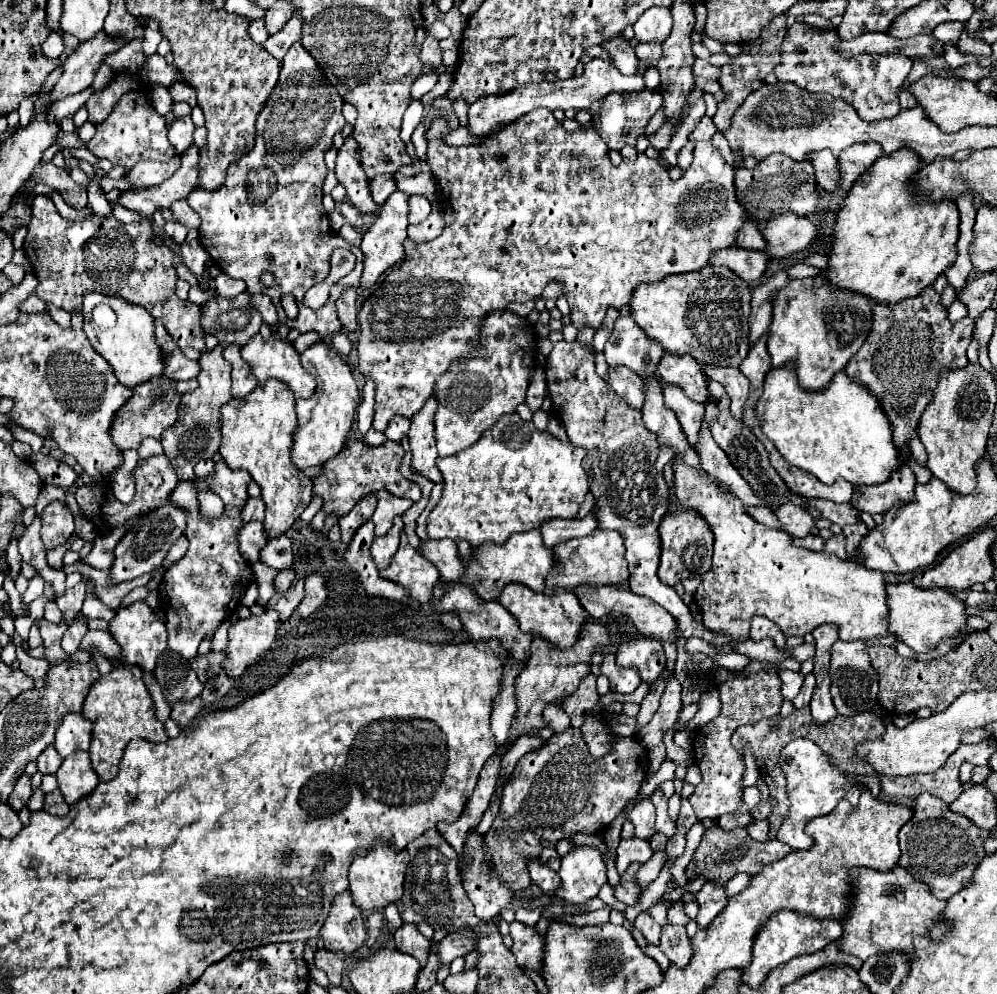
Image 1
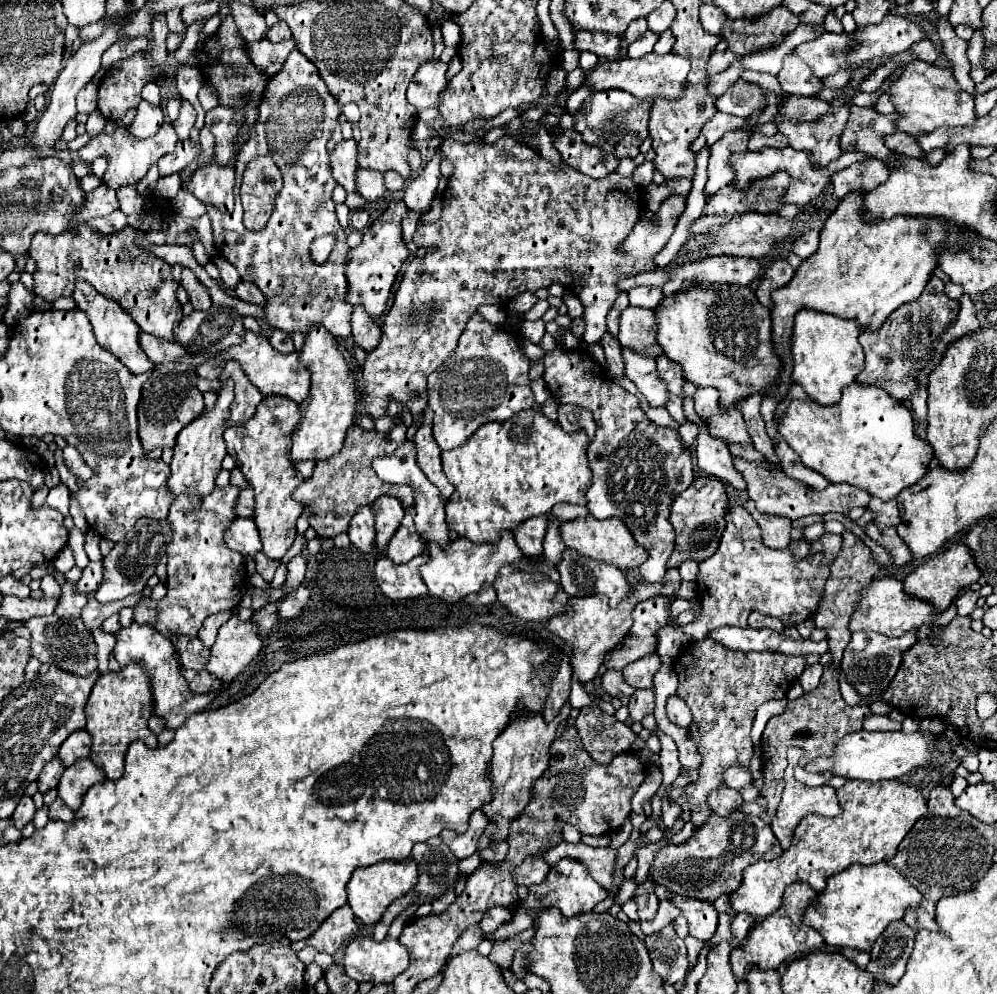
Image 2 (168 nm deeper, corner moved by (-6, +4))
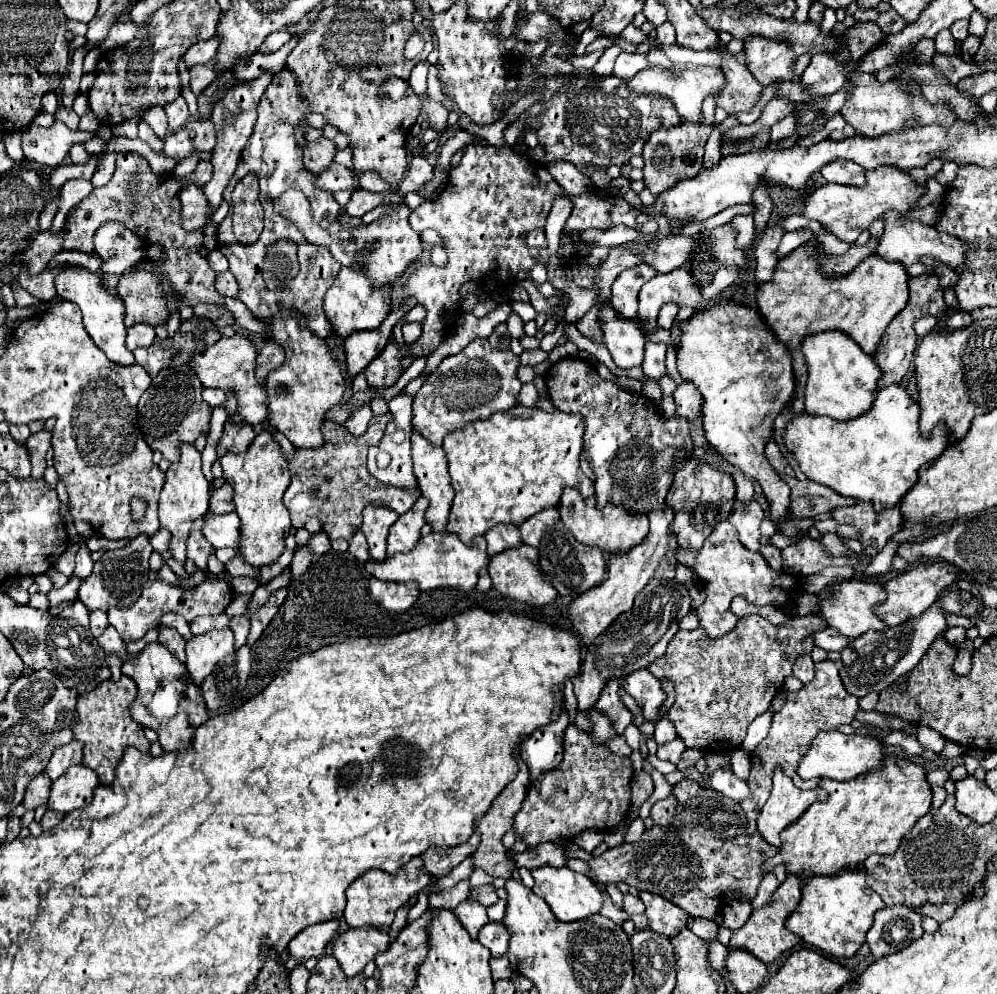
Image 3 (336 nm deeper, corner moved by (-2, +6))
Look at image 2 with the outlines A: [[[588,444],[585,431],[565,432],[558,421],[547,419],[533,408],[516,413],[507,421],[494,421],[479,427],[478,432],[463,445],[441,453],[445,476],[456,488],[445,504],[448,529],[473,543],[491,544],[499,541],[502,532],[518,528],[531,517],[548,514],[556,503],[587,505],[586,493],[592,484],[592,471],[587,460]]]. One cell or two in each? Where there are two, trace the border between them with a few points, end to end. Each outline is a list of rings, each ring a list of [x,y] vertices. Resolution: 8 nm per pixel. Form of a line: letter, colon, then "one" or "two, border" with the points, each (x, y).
A: one

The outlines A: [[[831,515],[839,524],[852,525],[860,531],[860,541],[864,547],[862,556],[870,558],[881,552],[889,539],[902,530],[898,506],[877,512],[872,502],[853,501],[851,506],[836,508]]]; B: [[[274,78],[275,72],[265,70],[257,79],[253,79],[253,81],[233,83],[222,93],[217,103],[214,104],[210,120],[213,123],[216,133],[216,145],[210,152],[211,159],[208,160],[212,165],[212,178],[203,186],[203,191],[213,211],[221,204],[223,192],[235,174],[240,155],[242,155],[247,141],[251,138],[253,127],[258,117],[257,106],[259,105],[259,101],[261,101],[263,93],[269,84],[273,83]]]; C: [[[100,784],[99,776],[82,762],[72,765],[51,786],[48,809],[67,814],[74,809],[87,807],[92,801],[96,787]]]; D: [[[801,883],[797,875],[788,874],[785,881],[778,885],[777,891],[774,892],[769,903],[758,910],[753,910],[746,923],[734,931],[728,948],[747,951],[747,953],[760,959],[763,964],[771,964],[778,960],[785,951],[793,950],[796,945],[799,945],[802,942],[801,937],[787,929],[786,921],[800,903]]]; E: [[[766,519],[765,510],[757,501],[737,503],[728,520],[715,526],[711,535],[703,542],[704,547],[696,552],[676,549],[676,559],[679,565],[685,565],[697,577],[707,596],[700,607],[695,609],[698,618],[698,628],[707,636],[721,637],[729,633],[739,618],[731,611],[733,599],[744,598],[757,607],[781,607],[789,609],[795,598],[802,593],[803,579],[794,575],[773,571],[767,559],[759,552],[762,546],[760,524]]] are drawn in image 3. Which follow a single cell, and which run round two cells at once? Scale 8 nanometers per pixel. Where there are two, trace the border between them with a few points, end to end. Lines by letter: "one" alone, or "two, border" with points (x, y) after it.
A: one
B: one
C: one
D: one
E: two, border (728, 519), (738, 533), (738, 538), (748, 548), (758, 552)

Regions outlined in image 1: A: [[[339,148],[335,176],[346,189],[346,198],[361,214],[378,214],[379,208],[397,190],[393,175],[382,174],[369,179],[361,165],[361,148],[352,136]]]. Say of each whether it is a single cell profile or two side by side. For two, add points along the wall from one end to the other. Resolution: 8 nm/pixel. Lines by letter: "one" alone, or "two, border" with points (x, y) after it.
A: two, border (370, 180), (370, 194), (379, 206)

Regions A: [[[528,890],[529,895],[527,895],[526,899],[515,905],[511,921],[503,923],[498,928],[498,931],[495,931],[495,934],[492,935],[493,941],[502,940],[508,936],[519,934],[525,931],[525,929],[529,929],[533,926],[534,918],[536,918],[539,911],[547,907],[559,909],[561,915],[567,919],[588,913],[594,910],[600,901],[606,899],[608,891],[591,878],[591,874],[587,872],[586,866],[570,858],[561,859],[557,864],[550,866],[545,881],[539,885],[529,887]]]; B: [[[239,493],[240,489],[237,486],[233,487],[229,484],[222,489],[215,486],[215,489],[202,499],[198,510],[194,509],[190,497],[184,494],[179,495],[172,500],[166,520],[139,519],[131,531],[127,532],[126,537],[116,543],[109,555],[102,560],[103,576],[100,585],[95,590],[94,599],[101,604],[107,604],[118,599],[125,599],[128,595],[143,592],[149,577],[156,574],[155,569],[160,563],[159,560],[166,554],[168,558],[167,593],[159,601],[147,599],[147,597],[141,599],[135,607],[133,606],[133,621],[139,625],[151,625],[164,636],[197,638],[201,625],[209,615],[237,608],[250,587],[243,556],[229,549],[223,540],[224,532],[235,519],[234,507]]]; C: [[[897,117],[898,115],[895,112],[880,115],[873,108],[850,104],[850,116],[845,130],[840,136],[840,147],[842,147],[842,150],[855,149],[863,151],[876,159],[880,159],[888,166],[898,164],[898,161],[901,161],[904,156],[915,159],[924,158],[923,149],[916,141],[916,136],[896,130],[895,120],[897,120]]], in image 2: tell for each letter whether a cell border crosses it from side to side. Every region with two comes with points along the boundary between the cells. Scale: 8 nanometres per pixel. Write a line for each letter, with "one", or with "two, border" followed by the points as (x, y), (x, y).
A: one
B: two, border (166, 519), (171, 529), (170, 540), (165, 547), (166, 553)
C: two, border (896, 130), (888, 133), (884, 137), (883, 143), (891, 153), (902, 156)

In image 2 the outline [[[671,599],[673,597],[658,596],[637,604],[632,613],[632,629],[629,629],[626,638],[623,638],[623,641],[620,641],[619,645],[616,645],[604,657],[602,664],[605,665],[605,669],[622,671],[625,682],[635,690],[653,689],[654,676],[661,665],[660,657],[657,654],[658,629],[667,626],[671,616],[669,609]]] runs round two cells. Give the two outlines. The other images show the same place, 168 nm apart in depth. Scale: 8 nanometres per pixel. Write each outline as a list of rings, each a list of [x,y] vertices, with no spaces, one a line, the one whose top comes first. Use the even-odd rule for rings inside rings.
[[[658,596],[637,604],[632,613],[632,629],[619,645],[606,653],[602,663],[605,669],[622,671],[627,665],[657,652],[658,629],[667,626],[671,599]]]
[[[655,652],[627,665],[622,670],[622,674],[625,682],[635,690],[653,689],[654,676],[660,665],[660,657]]]

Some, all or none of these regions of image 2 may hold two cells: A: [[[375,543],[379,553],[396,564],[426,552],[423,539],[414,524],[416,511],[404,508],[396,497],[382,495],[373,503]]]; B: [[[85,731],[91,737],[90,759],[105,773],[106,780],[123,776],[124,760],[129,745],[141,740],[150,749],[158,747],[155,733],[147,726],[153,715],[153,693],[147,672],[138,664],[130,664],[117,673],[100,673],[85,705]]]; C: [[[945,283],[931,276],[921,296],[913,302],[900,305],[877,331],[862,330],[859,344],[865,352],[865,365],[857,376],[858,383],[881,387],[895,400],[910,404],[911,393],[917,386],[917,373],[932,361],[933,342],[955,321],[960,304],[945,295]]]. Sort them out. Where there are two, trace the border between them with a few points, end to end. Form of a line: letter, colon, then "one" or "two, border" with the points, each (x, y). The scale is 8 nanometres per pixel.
A: two, border (404, 508), (401, 522), (388, 540), (383, 553)
B: one
C: one

